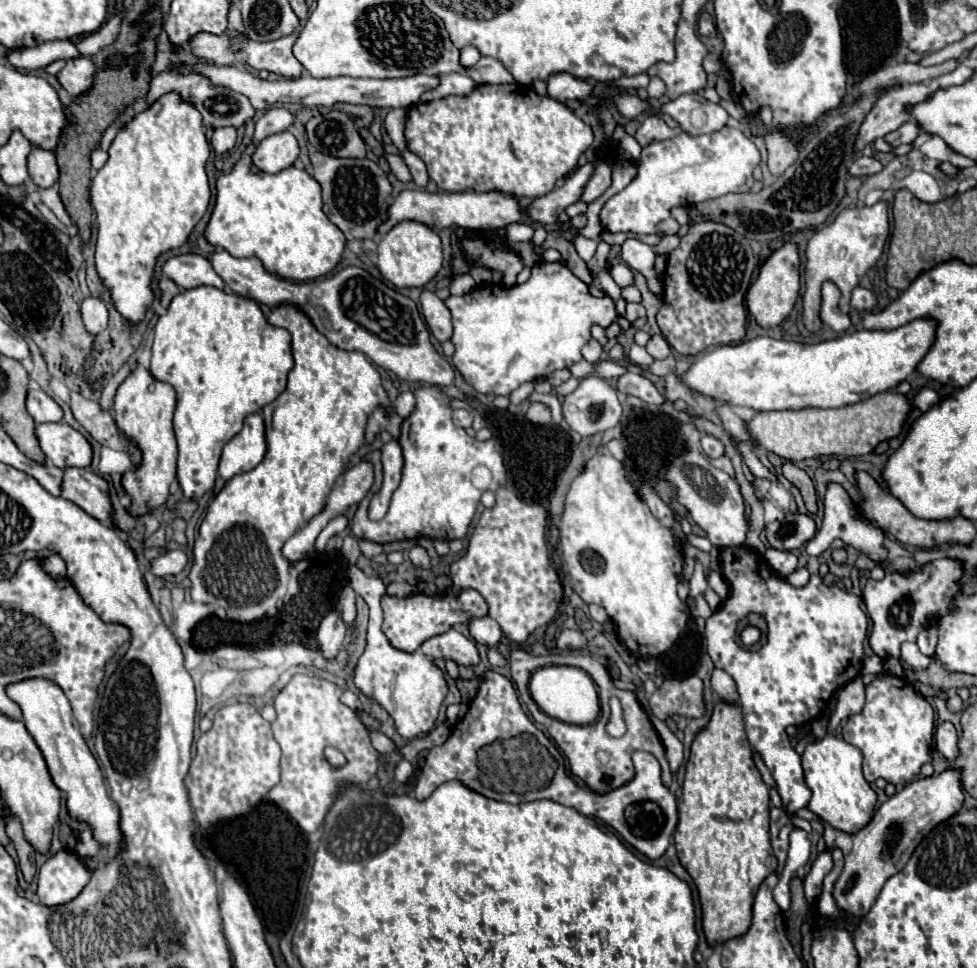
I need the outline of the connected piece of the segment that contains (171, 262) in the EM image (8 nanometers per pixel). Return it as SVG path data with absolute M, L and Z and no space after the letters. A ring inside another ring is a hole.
M180 254L180 256L172 256L164 262L162 272L166 278L174 280L176 286L188 290L188 288L196 288L196 286L216 286L216 288L224 288L220 276L214 272L212 264L198 254Z

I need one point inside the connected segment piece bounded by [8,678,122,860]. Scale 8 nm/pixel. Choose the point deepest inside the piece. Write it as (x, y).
(47, 714)

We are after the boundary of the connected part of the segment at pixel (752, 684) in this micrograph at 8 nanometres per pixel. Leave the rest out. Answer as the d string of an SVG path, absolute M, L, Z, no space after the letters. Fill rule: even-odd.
M746 546L736 548L722 548L720 550L720 566L722 576L730 586L728 598L720 604L718 610L706 620L706 642L708 642L708 654L716 668L722 668L728 672L734 682L740 696L742 714L746 720L746 736L752 744L752 748L760 754L768 770L772 772L778 792L784 804L784 810L792 814L798 808L804 808L810 800L810 788L804 780L804 770L800 764L800 756L796 750L788 750L788 738L786 728L788 726L804 726L812 720L816 720L824 708L826 702L832 698L832 694L842 688L846 682L854 680L862 670L864 660L864 642L868 638L868 618L864 610L860 608L860 598L846 592L844 588L832 584L826 586L818 574L810 576L808 584L802 588L796 588L788 582L784 582L780 576L776 576L770 566L758 556L754 550ZM749 613L764 614L768 622L768 638L766 644L754 650L744 650L736 644L738 620L744 619Z

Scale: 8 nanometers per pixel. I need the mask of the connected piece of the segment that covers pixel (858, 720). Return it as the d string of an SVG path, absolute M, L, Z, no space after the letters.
M878 674L874 682L866 686L866 704L862 712L850 716L842 728L844 740L860 748L864 756L864 778L870 784L876 778L886 778L886 782L894 786L908 784L920 774L922 764L932 762L932 732L932 706L920 692L892 674Z

